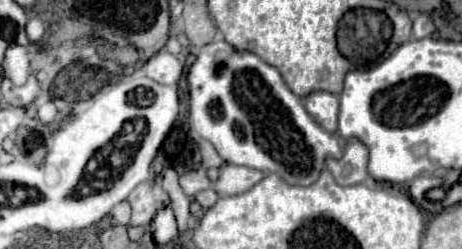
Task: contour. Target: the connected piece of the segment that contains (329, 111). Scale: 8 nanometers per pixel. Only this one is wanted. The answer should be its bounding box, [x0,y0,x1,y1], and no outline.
[304,90,338,134]

